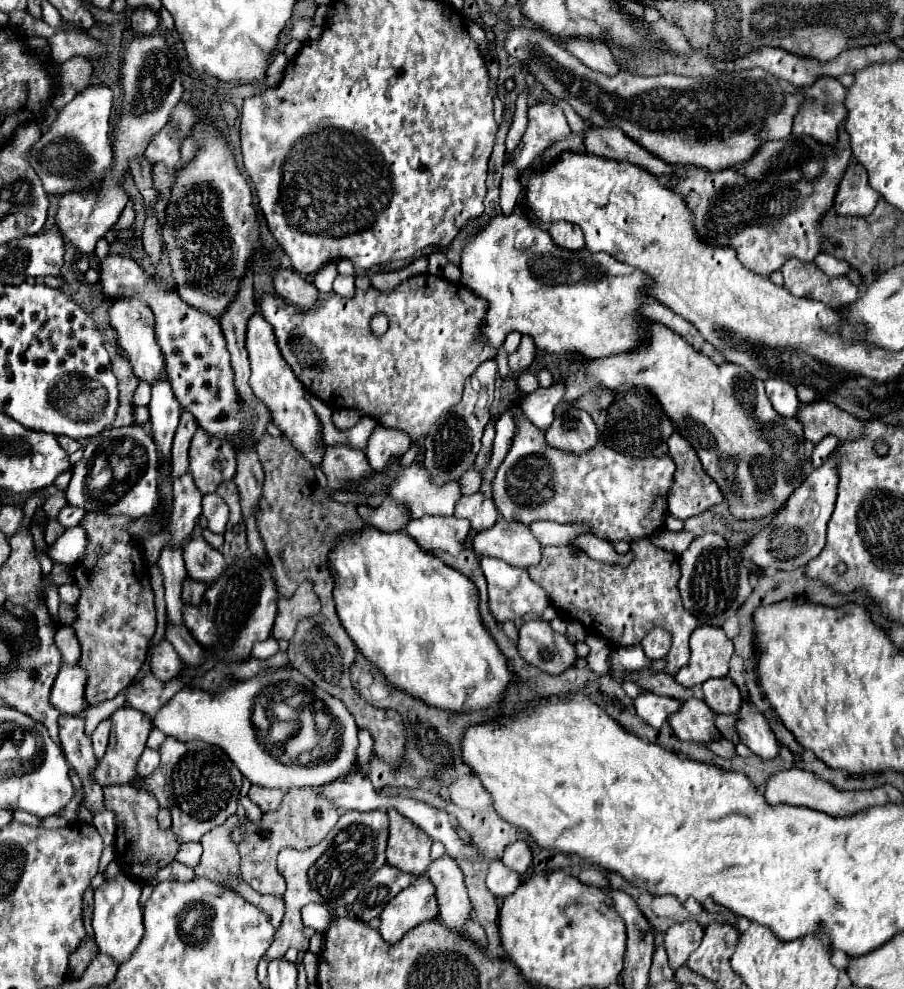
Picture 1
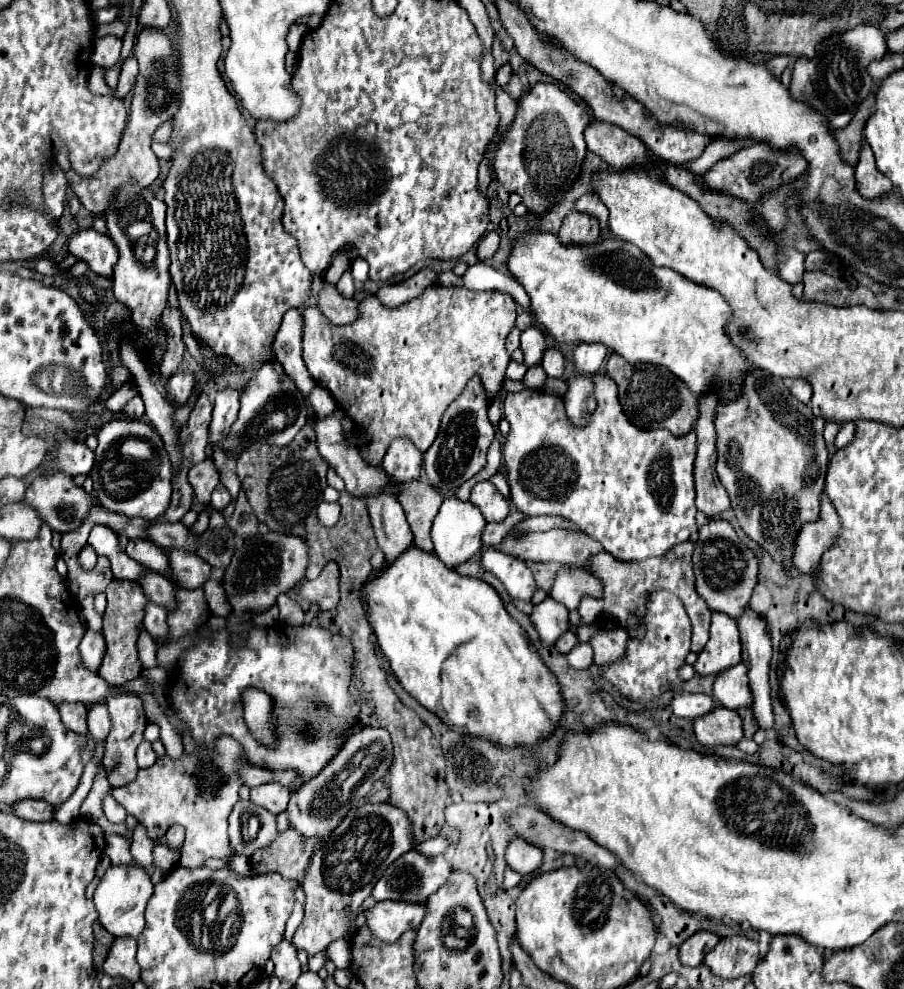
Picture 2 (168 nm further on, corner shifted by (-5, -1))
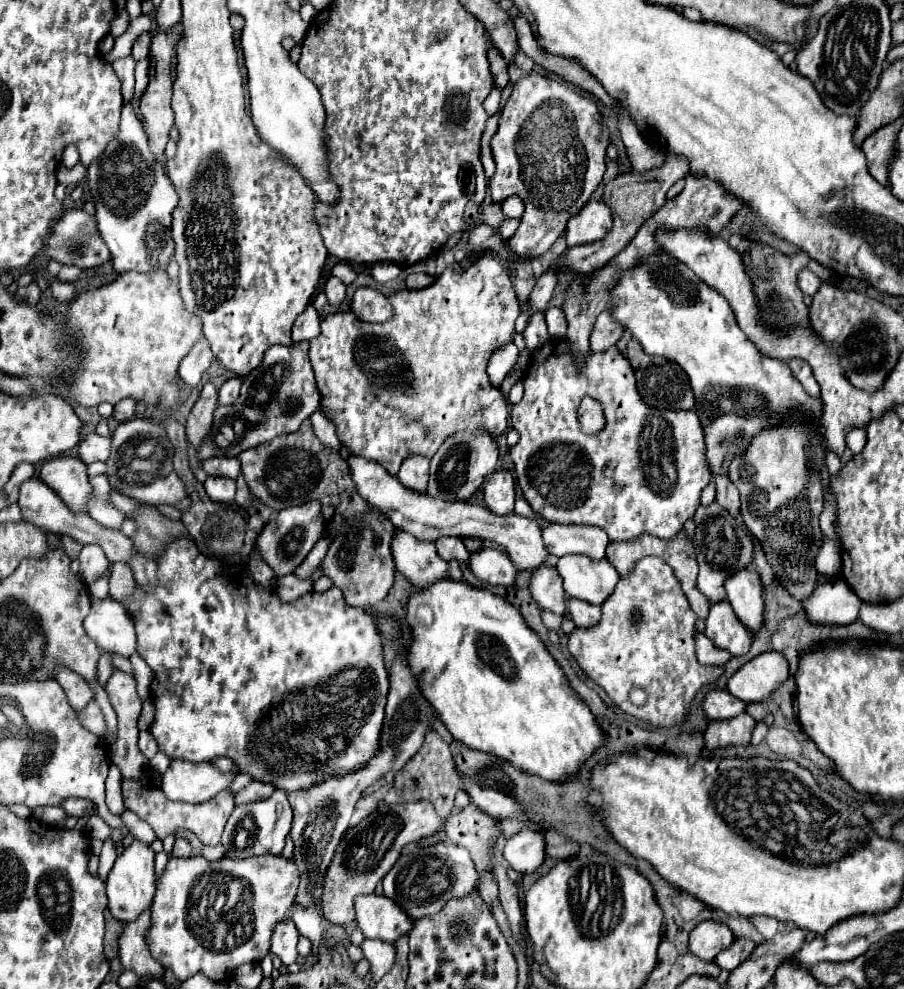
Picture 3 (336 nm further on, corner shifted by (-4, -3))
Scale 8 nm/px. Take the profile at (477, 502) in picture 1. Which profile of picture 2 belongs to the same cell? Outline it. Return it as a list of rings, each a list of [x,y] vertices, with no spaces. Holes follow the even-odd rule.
[[[478,483],[470,493],[470,503],[478,507],[488,523],[504,521],[510,513],[510,503],[500,495],[500,491],[490,483]]]

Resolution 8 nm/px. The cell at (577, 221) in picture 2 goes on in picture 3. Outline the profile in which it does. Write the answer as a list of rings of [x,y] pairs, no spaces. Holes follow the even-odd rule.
[[[591,199],[575,217],[569,219],[567,225],[567,245],[583,245],[601,241],[605,237],[605,231],[613,225],[613,211],[605,207],[605,203]]]

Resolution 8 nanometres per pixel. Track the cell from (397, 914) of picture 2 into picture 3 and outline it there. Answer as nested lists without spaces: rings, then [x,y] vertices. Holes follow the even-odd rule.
[[[359,895],[355,899],[355,913],[357,927],[367,939],[395,941],[401,935],[407,935],[413,927],[401,907],[397,907],[397,903],[385,895]]]

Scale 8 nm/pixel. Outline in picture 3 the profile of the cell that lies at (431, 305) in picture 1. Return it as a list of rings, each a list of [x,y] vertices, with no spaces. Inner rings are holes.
[[[479,257],[465,271],[445,269],[433,285],[419,291],[399,291],[391,295],[395,317],[385,323],[359,321],[355,313],[329,313],[321,321],[321,335],[309,341],[309,359],[321,391],[321,407],[335,423],[343,445],[357,457],[381,463],[391,475],[397,475],[409,455],[433,457],[441,443],[457,433],[487,433],[493,439],[509,427],[509,407],[503,393],[487,377],[489,355],[511,341],[515,319],[519,317],[519,299],[509,275],[501,263],[491,257]]]

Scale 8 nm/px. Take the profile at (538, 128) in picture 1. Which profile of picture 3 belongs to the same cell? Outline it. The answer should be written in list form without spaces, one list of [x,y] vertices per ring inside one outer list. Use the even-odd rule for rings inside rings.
[[[529,73],[513,85],[513,93],[507,99],[499,117],[499,129],[491,139],[497,171],[489,181],[493,203],[503,203],[511,195],[521,197],[525,203],[521,223],[507,241],[507,247],[513,253],[523,259],[539,257],[547,249],[551,249],[551,245],[565,233],[569,217],[577,215],[577,211],[585,207],[585,203],[603,179],[609,143],[609,129],[605,123],[601,123],[597,103],[589,97],[583,97],[577,89],[573,89],[573,85],[563,85],[539,73]]]

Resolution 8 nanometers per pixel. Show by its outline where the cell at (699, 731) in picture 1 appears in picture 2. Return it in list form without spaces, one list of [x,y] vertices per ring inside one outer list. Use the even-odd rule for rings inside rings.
[[[722,705],[706,713],[704,717],[694,719],[694,735],[702,745],[736,745],[742,739],[742,723],[736,711],[724,709]]]

